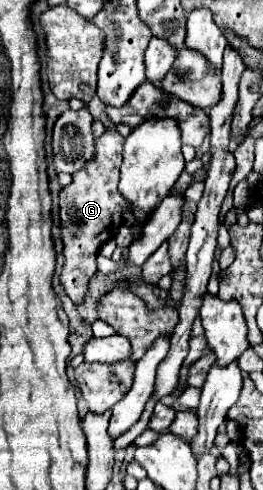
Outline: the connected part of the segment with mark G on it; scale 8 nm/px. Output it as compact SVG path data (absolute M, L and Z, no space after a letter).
M105 131L99 139L95 139L95 157L85 163L85 167L73 173L73 181L61 189L59 195L59 227L61 227L61 241L63 241L63 271L59 281L65 293L71 297L73 303L81 303L87 291L89 279L97 271L97 255L103 243L115 239L121 223L123 213L131 211L127 199L119 193L119 167L123 159L123 145L125 137L119 131Z

